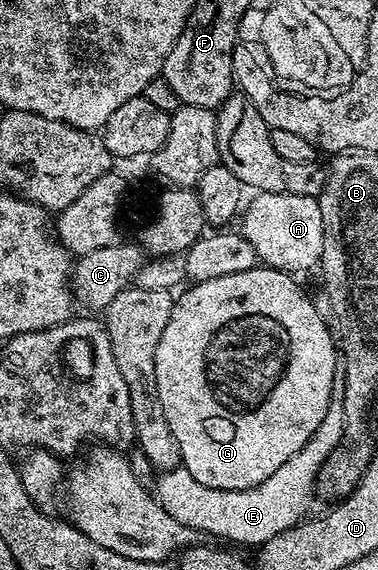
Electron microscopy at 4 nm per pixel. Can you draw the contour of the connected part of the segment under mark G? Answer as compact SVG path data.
M257 264L252 270L234 272L234 276L218 276L218 280L189 285L189 290L181 298L179 296L175 299L169 323L162 332L162 340L158 340L154 356L158 400L162 404L166 424L170 426L170 432L180 449L181 463L188 469L190 476L194 476L198 484L206 484L206 488L245 490L262 484L266 476L274 476L274 472L278 472L278 468L282 468L282 464L286 464L286 460L290 460L290 456L294 456L294 452L298 452L298 448L302 448L302 444L306 444L306 440L314 436L314 428L324 422L326 408L333 405L332 390L336 386L334 372L338 368L338 342L317 303L312 303L307 292L292 278L295 277L291 273Z

